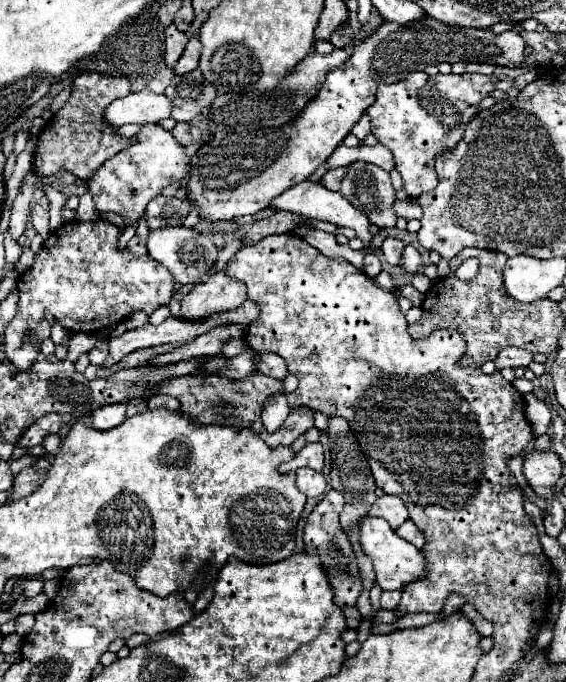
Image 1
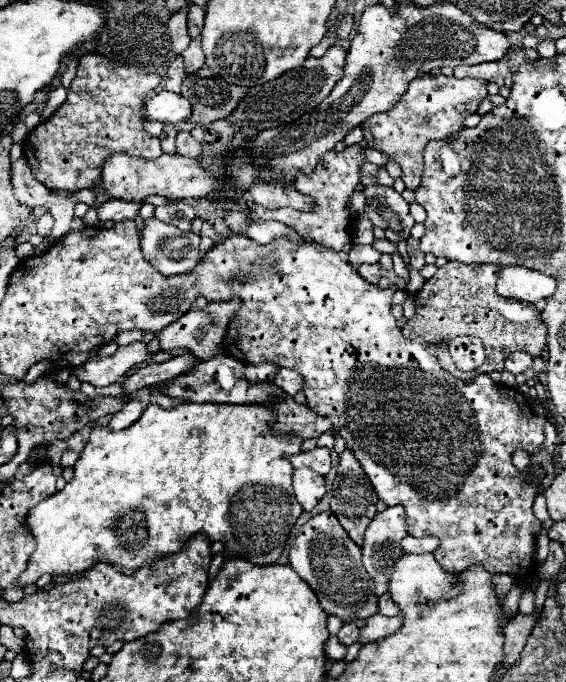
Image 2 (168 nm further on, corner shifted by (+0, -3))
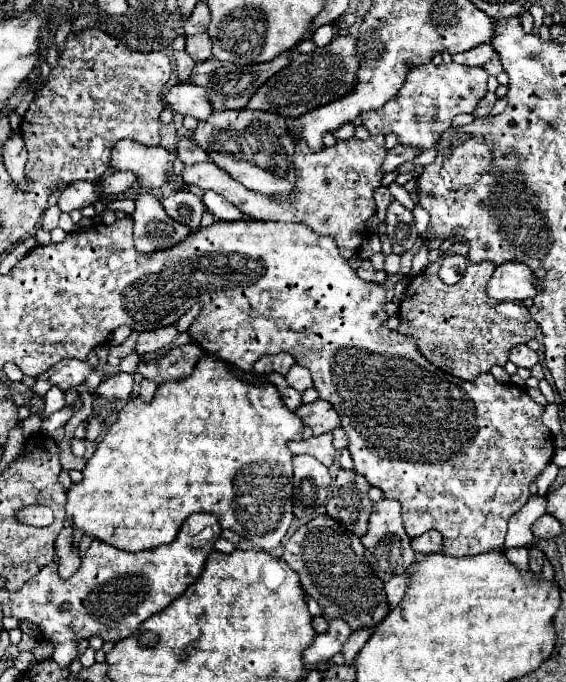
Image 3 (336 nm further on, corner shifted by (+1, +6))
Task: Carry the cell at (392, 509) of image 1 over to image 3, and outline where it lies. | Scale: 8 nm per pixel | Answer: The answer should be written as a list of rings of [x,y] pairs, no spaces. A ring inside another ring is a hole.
[[[382,499],[374,503],[372,515],[370,515],[370,527],[364,537],[360,537],[366,547],[366,559],[372,565],[374,573],[386,583],[394,575],[402,575],[406,567],[414,561],[416,553],[410,549],[410,537],[406,535],[402,517],[400,517],[400,503],[392,499]]]

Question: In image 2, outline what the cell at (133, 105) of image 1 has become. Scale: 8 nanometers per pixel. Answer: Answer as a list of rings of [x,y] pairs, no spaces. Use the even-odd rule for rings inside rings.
[[[157,92],[145,104],[145,118],[163,124],[177,124],[191,116],[191,102],[175,92]]]

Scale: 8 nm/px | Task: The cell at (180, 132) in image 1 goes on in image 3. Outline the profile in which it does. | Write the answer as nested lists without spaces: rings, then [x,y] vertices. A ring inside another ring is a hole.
[[[182,137],[178,141],[178,157],[182,159],[184,165],[194,165],[200,161],[208,161],[210,157],[206,155],[206,151],[202,151],[198,145],[194,145],[194,141],[190,137]]]

